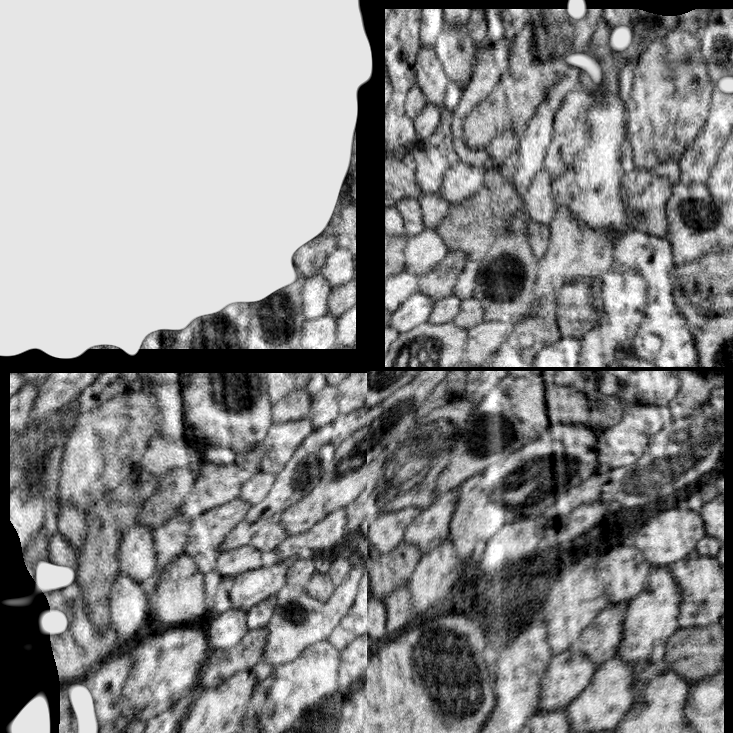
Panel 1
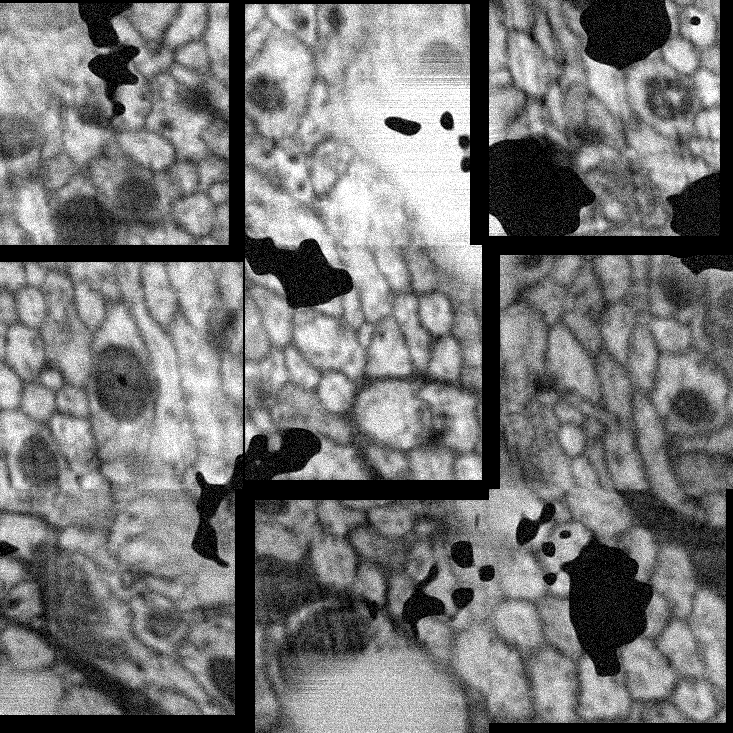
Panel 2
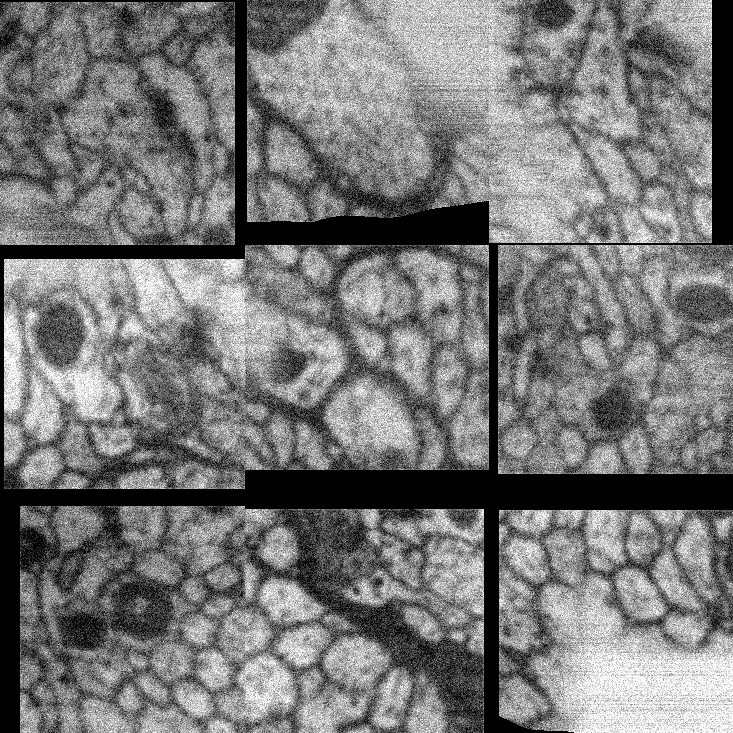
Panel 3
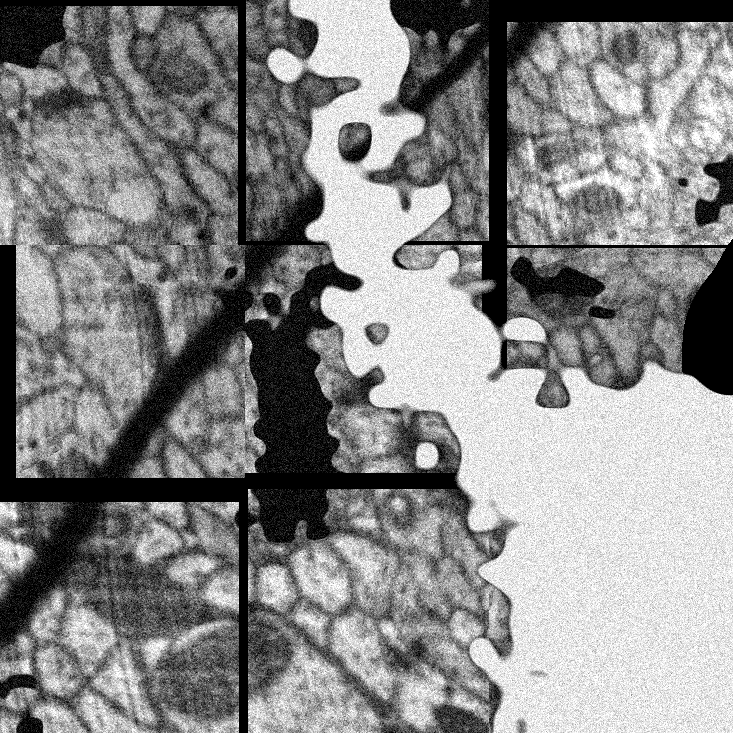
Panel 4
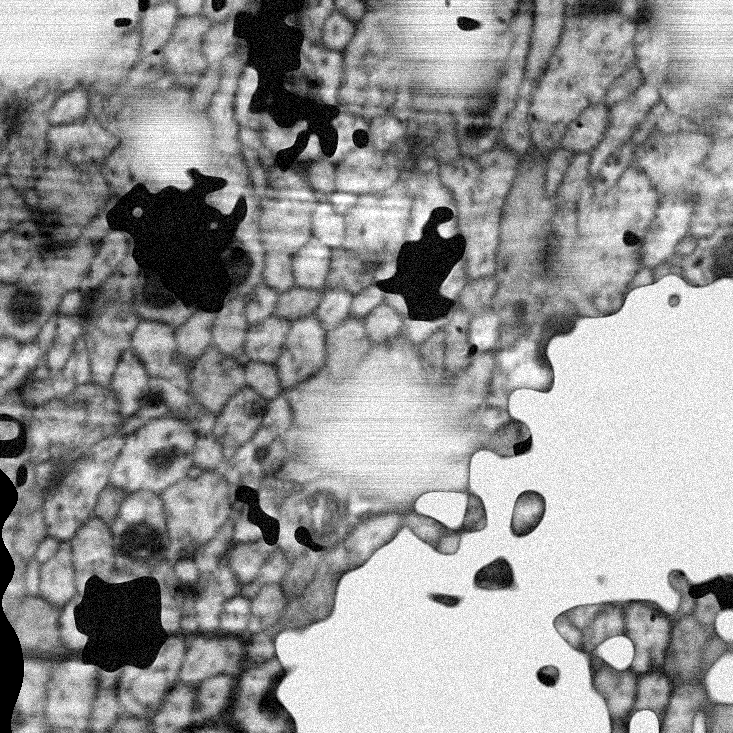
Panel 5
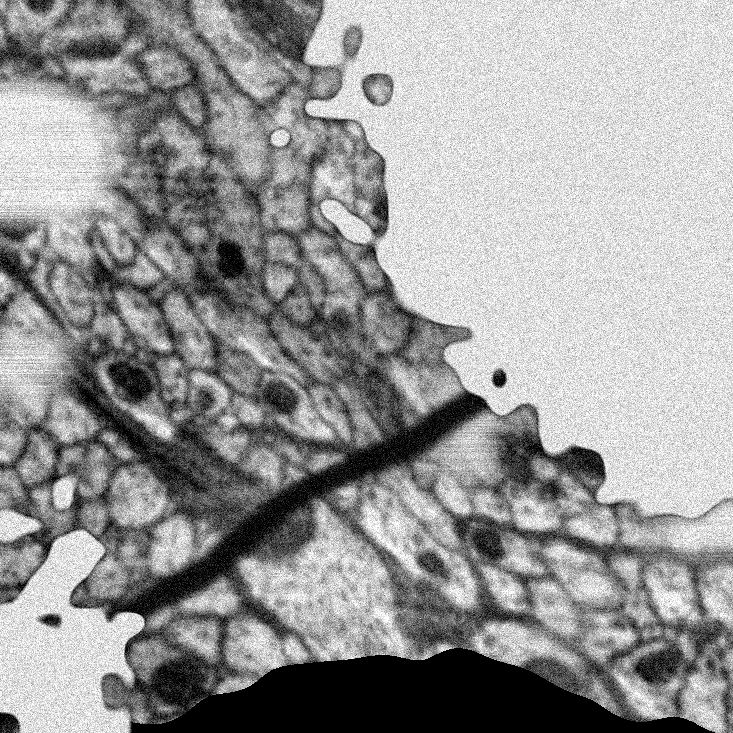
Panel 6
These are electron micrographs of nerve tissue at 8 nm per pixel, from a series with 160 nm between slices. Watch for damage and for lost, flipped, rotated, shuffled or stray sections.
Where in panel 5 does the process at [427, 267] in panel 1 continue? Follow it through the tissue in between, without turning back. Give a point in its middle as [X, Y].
[328, 227]

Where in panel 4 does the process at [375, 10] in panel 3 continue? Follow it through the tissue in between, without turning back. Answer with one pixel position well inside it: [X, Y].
[311, 621]

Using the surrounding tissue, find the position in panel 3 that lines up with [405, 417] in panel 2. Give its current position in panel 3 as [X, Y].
[403, 279]

